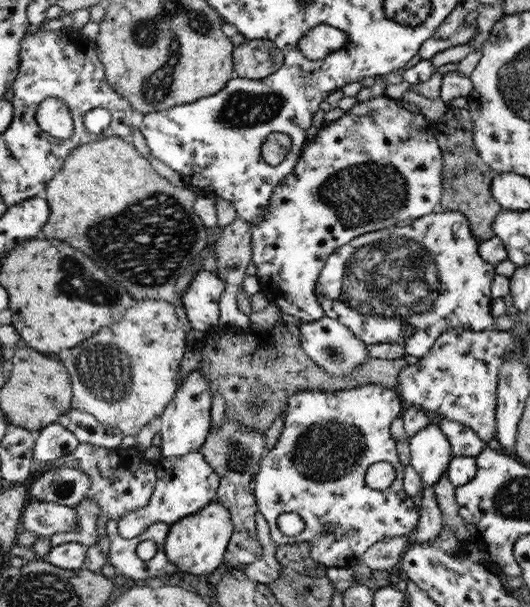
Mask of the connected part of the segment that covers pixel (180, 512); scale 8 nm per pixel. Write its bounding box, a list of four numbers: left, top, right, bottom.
[118,452,220,538]

